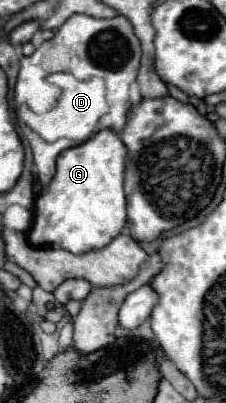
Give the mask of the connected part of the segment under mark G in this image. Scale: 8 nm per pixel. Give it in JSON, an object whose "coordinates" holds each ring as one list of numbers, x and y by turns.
{"coordinates":[[98,131,86,143,62,151,58,155,58,167,50,185,34,201,32,227,26,233,30,245,54,245,70,253,90,253,106,247,114,237,118,237,126,225,126,197,124,197,124,161,126,147,116,131]]}

